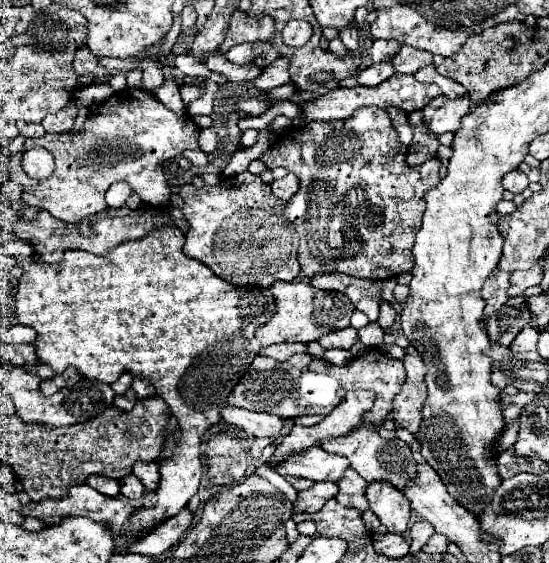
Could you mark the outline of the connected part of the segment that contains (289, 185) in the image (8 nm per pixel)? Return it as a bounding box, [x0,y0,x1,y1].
[270,173,300,201]

